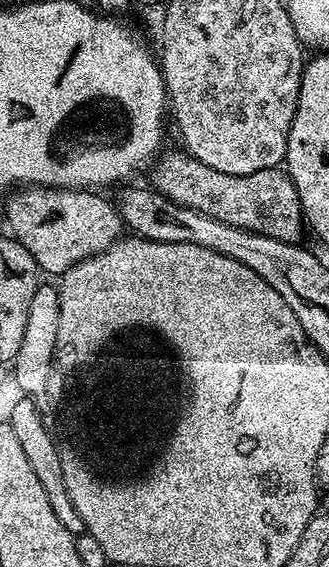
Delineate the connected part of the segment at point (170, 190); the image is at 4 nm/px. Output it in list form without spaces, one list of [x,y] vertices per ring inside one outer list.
[[[186,151],[178,152],[164,152],[153,165],[153,188],[173,199],[173,203],[181,203],[181,207],[193,207],[201,211],[201,215],[221,219],[221,223],[269,235],[273,239],[295,243],[300,240],[303,229],[305,233],[297,187],[282,168],[253,171],[253,175],[225,175],[225,171],[213,171],[213,167],[205,167],[205,163]]]

